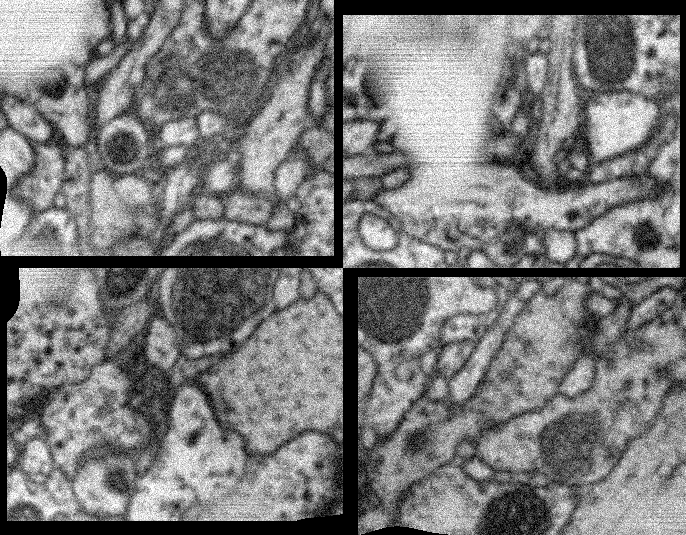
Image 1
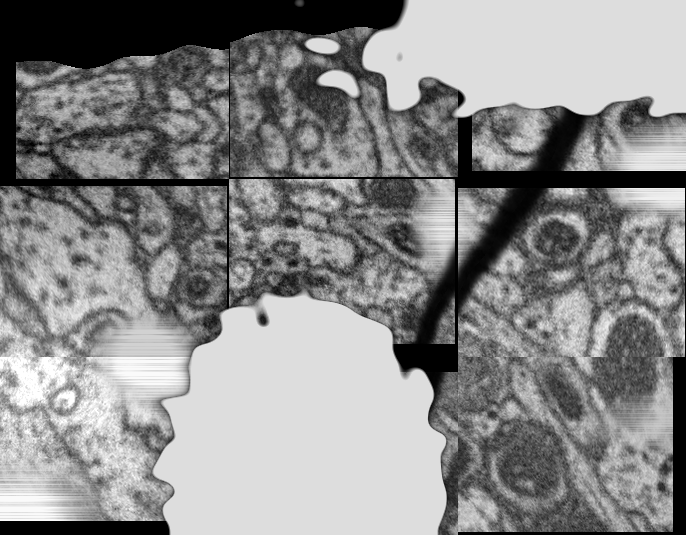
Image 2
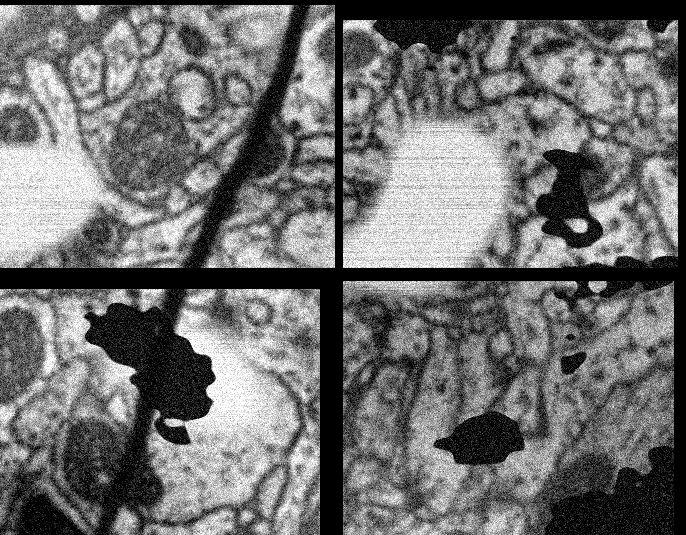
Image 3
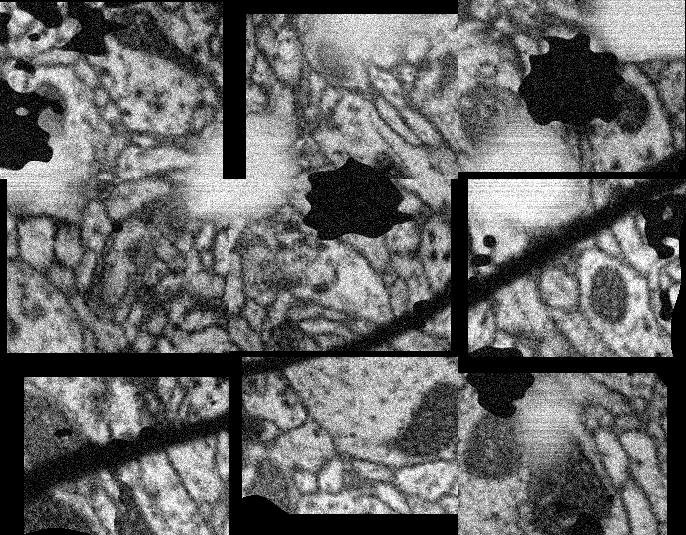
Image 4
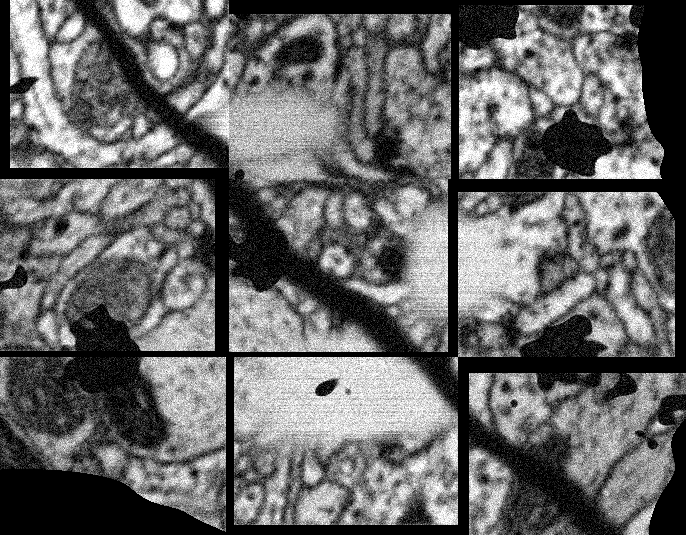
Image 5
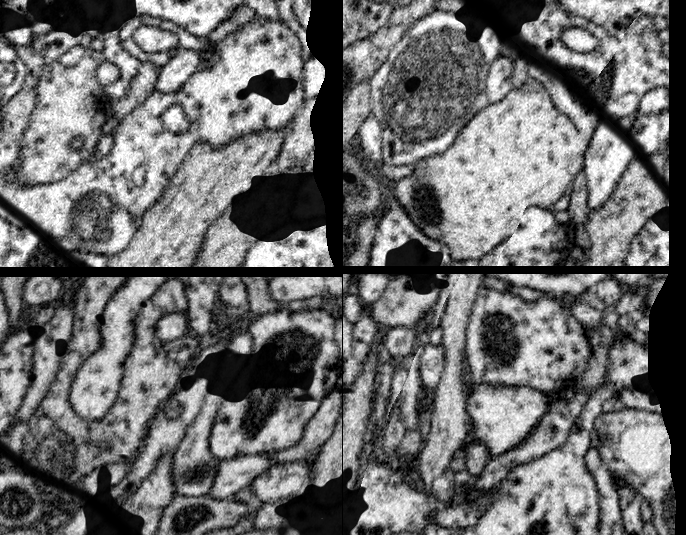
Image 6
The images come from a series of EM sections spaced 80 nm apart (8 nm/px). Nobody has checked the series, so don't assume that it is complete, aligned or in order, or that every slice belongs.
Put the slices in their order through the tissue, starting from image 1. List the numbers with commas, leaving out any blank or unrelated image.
1, 6, 2, 3, 5, 4

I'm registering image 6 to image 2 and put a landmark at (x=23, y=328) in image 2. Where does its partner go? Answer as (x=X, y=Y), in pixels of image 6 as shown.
(x=232, y=26)

